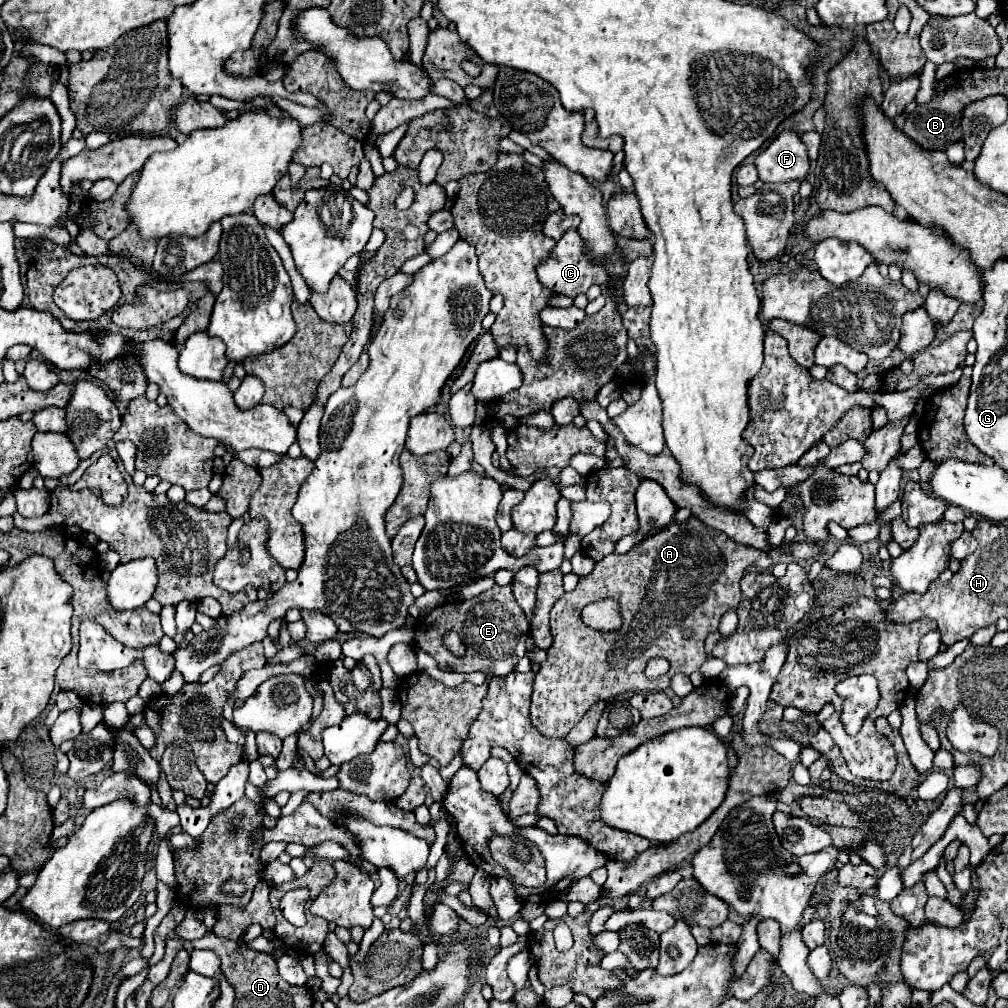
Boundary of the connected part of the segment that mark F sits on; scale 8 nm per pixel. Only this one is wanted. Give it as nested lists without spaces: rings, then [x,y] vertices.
[[[783,130],[759,156],[755,168],[763,182],[805,180],[809,172],[807,148],[793,130]]]

